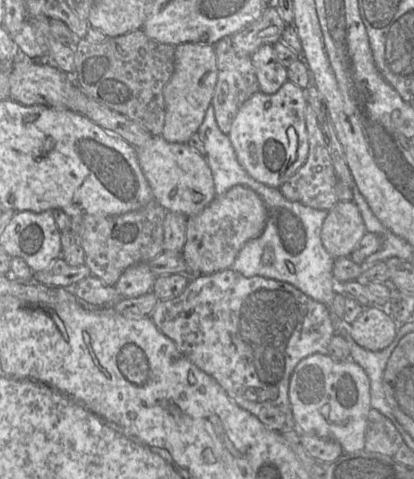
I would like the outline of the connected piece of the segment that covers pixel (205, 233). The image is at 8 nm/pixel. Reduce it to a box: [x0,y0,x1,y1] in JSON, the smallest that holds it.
[182,185,267,276]

